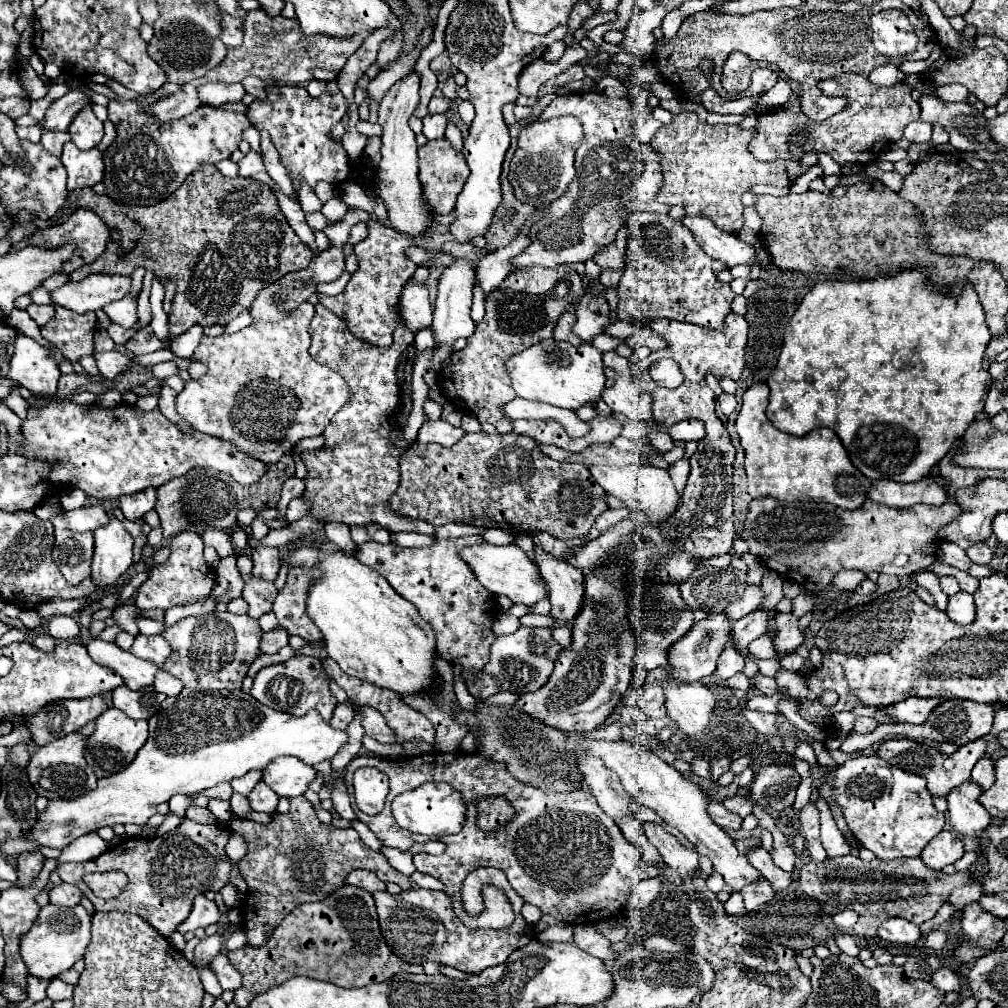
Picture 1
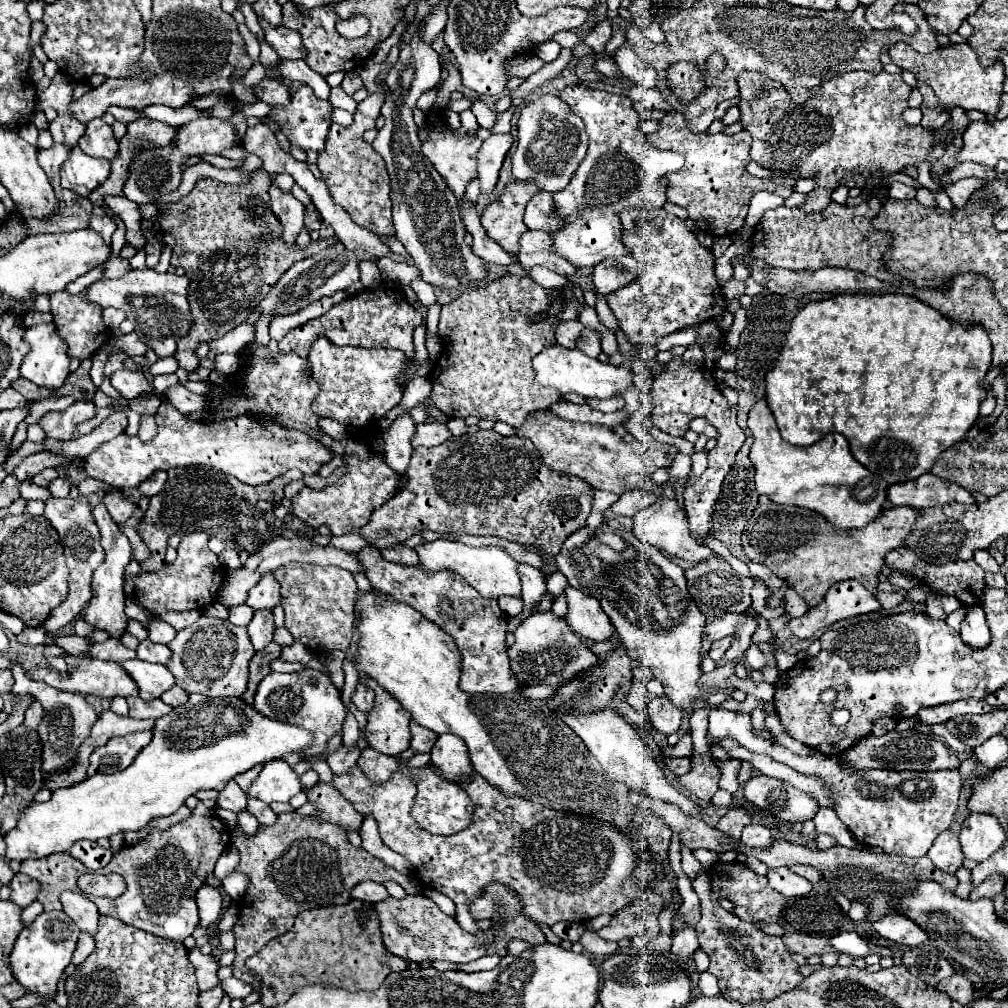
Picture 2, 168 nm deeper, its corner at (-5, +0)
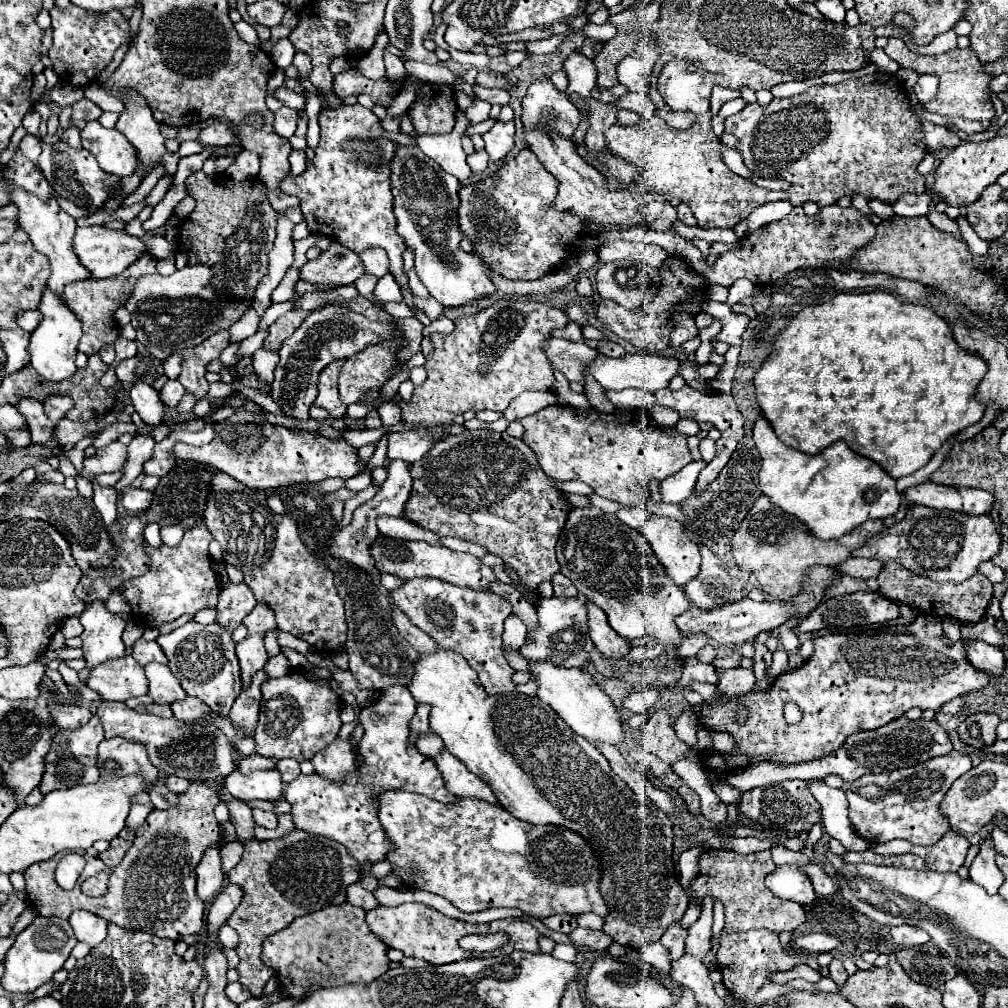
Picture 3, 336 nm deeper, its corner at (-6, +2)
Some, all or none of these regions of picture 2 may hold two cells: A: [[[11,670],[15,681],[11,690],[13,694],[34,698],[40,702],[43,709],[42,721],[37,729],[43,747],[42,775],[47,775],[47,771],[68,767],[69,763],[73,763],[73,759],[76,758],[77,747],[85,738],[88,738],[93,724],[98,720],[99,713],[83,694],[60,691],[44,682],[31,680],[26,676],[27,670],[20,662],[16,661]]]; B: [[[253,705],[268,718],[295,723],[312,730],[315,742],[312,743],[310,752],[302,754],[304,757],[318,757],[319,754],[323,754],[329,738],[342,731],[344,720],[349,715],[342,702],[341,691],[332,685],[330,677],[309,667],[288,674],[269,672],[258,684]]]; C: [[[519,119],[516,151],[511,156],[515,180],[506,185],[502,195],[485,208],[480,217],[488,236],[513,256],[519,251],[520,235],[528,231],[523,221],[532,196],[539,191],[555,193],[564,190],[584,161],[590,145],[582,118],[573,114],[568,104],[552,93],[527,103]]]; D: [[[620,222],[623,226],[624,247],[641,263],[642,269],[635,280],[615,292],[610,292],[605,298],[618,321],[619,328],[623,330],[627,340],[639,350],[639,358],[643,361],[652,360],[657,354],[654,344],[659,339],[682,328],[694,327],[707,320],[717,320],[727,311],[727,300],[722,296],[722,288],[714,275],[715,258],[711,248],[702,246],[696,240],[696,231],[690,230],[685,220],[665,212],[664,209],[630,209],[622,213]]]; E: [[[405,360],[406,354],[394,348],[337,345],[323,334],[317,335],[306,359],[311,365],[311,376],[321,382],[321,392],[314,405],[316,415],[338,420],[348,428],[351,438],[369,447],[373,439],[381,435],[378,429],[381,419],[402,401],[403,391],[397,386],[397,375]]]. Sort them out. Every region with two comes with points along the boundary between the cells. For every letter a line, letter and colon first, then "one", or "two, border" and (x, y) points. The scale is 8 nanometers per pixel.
A: one
B: one
C: two, border (514, 180), (527, 181), (539, 190)
D: one
E: one

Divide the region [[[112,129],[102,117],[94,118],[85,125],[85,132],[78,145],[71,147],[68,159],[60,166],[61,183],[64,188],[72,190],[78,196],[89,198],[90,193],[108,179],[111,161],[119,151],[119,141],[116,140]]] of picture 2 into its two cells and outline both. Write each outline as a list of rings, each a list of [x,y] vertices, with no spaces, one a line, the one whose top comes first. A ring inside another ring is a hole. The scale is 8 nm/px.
[[[102,117],[94,118],[85,125],[85,132],[78,146],[89,156],[112,161],[119,151],[119,141],[116,140],[112,129]]]
[[[80,146],[71,147],[70,155],[68,159],[60,166],[61,183],[67,190],[82,196],[89,198],[90,193],[96,188],[99,188],[105,180],[108,179],[111,172],[111,161],[105,160],[105,158],[95,158],[89,156],[81,150]]]

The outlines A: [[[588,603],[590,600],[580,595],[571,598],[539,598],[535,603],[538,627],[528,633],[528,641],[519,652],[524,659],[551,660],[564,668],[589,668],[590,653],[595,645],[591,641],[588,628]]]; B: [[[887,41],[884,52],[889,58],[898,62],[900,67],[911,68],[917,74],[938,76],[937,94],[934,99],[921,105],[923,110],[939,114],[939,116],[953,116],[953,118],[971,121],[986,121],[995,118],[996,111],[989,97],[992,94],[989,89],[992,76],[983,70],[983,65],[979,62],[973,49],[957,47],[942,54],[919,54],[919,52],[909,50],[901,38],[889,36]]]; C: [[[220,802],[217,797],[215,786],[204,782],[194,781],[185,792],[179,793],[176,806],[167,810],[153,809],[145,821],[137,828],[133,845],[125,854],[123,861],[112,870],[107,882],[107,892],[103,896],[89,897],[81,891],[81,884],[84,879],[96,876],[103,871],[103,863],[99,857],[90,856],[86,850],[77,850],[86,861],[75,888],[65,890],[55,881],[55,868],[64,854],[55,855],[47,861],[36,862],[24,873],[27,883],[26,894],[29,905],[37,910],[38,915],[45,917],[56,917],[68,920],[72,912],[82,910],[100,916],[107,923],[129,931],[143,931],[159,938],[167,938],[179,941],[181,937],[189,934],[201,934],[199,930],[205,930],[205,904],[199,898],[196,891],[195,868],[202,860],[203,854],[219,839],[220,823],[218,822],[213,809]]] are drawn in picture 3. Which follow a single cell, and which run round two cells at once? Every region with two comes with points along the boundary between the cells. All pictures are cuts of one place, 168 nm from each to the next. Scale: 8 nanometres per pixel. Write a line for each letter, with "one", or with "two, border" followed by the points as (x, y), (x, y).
A: one
B: one
C: one

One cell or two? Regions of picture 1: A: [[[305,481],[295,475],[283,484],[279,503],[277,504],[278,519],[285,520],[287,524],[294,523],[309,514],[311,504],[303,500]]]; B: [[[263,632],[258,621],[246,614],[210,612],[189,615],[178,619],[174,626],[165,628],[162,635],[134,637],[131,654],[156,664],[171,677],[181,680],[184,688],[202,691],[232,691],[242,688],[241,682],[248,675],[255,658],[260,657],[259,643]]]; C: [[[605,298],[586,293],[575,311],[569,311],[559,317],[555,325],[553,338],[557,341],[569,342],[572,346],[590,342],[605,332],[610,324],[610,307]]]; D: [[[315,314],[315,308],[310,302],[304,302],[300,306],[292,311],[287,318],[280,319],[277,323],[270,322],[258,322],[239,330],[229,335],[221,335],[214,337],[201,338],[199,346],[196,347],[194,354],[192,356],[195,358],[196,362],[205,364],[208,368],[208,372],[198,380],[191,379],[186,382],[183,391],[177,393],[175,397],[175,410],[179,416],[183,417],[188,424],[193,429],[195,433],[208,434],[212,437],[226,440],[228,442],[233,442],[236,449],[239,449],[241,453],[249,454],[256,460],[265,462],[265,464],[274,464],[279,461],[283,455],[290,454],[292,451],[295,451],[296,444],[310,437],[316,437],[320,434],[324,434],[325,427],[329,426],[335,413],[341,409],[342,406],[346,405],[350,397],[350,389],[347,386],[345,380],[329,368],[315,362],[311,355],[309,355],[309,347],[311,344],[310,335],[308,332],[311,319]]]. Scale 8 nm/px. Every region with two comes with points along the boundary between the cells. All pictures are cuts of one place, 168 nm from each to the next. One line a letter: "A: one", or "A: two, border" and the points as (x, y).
A: two, border (301, 496), (295, 497), (286, 506), (285, 519)
B: two, border (162, 634), (162, 637), (170, 647), (170, 653), (161, 667)
C: two, border (574, 312), (576, 319), (573, 325), (573, 332), (582, 342)
D: one

